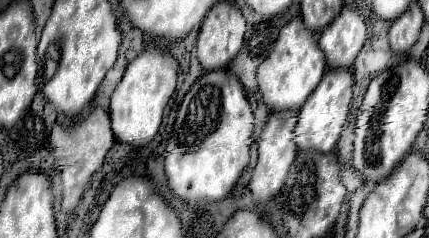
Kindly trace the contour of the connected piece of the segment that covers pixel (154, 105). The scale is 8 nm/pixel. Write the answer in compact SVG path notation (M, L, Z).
M145 46L143 52L133 62L127 64L121 82L111 94L109 106L113 134L119 142L127 142L133 146L147 146L155 138L163 120L163 110L175 92L177 74L179 62L171 54L161 52L153 46Z

